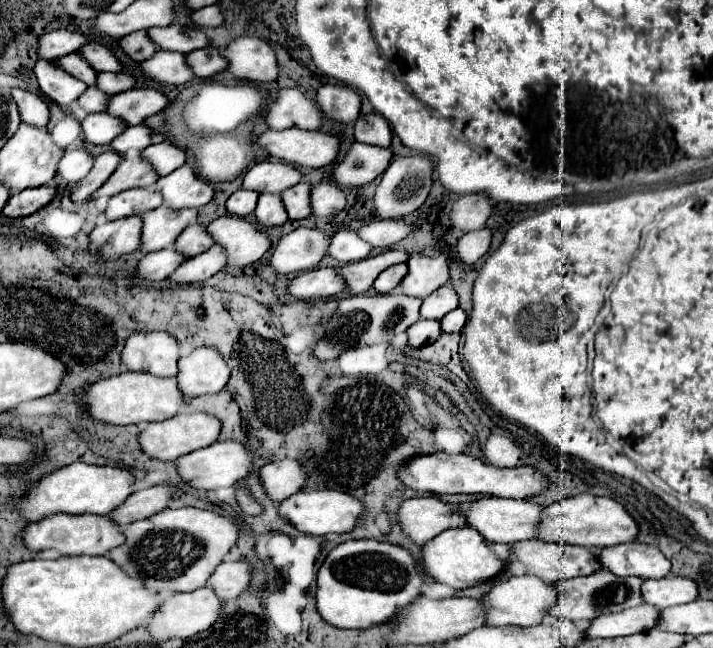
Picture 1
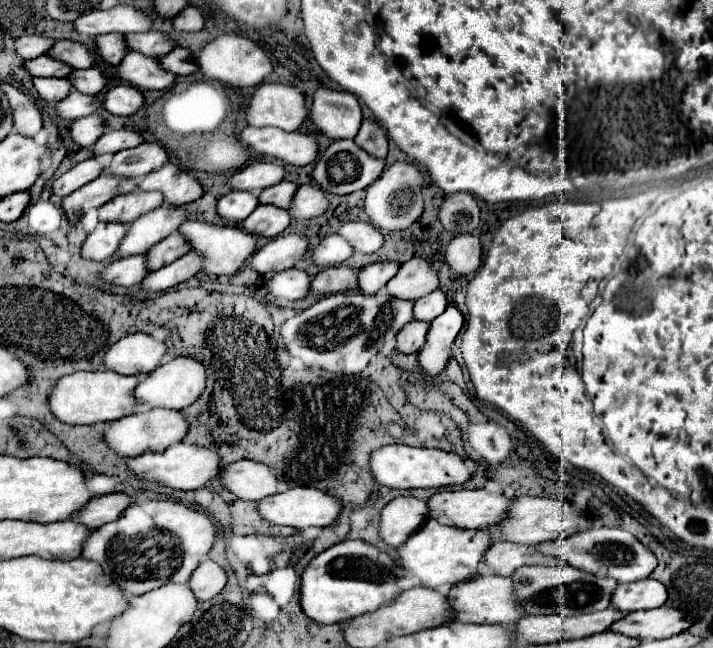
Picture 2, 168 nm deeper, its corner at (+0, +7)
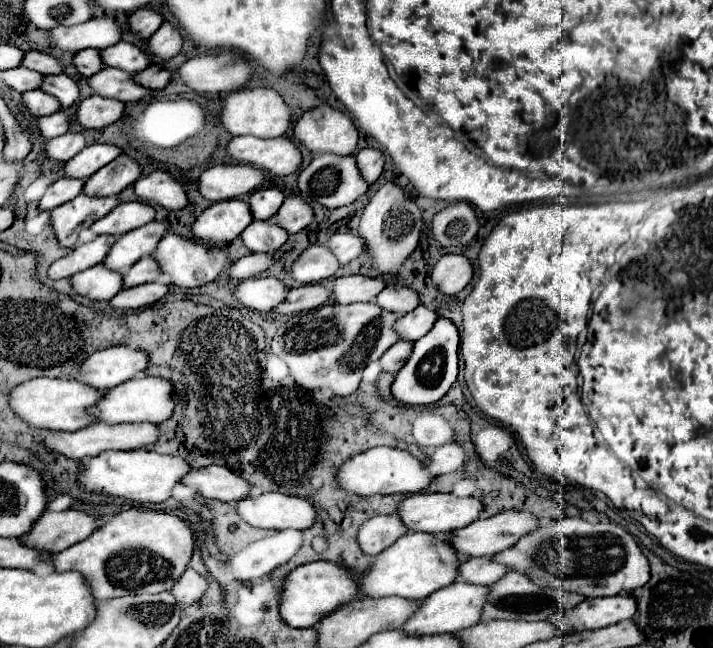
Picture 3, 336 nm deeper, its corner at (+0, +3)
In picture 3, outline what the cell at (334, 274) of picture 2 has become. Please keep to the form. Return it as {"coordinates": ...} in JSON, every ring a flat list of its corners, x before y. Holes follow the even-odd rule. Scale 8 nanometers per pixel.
{"coordinates":[[323,284,299,286,299,288,289,290,283,304,273,308,273,312,277,312,277,314,295,314,295,312,305,312,305,310,315,310,315,308,327,304,329,296,331,296,331,290]]}

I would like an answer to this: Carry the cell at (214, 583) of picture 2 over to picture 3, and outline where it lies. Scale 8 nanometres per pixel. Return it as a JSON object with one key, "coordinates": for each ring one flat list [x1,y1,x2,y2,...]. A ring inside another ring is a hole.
{"coordinates":[[187,568,183,576,175,582,175,588,171,588,171,594,179,600,179,604,193,604,199,596,203,596,207,588,207,580,199,576,193,568]]}

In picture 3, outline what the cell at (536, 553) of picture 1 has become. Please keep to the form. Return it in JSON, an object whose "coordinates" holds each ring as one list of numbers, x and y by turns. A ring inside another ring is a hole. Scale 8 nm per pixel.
{"coordinates":[[467,558,459,564,459,580,479,586,495,584,509,568,497,564,493,558]]}

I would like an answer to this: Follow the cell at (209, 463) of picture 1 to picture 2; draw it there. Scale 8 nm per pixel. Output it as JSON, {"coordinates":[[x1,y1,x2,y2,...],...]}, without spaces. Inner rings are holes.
{"coordinates":[[179,442,179,444,169,446,163,454,143,454,143,456,137,456,137,458,127,458,127,466,133,472,137,472,139,476,161,482,161,484,171,486,175,490,199,490,219,474,221,456,219,456,217,450,187,444,187,442]]}

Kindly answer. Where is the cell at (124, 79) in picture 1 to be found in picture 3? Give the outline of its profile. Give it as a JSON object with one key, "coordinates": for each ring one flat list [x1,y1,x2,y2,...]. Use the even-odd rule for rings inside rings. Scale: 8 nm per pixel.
{"coordinates":[[67,74,45,76,43,84,39,84,39,90,55,96,59,100,61,108,69,108,71,104,75,104,79,100,79,88]]}

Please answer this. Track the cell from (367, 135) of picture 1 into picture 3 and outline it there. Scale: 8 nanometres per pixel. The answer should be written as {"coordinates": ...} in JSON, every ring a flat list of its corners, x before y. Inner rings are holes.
{"coordinates":[[365,148,357,156,357,168,367,184,373,184,383,172,383,154,375,148]]}

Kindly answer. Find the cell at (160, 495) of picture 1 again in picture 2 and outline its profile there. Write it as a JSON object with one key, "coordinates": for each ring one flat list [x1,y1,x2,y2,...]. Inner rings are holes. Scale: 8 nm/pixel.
{"coordinates":[[115,492,105,494,99,498,93,498,85,508,81,508,73,518,81,524,85,524,89,530,97,530,107,522,113,522,123,514,123,510,131,504,131,496]]}

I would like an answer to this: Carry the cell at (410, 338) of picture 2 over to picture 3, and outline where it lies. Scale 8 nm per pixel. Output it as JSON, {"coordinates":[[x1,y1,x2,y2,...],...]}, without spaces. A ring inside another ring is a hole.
{"coordinates":[[399,340,397,344,393,344,393,346,383,354,383,358,379,360,383,372,391,372,391,374,399,372,401,366,405,364,405,360,407,360,409,354,411,354,411,348,413,348,413,344,411,344,411,342,405,342,405,340]]}

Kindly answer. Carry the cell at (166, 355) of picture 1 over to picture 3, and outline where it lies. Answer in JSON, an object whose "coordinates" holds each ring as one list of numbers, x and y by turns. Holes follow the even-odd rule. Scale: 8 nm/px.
{"coordinates":[[113,346,91,354,79,366,77,380,85,382,95,390,107,392,117,384,127,382,139,372,143,372,147,368,147,362,149,362,147,352,133,350,129,346]]}

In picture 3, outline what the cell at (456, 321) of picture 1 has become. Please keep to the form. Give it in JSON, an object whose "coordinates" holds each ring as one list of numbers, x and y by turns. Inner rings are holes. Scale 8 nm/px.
{"coordinates":[[439,318,433,324,433,328,413,344,411,356,407,358,405,366,397,372,391,384,391,394,397,402,409,406,435,404,449,392,449,388,457,380,457,368,459,368,459,332,453,322]]}

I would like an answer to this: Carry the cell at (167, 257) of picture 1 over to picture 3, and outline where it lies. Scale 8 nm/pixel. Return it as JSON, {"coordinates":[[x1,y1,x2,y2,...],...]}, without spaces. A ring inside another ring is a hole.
{"coordinates":[[103,264,87,268,69,278,75,294,89,300,111,300,123,286,123,276,119,272,107,270]]}

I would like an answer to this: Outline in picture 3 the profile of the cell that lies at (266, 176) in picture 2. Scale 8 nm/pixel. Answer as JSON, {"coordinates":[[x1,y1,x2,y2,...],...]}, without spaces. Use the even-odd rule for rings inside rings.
{"coordinates":[[211,166,199,176,199,192,211,202,221,202,253,192,261,182,263,174,253,166]]}

